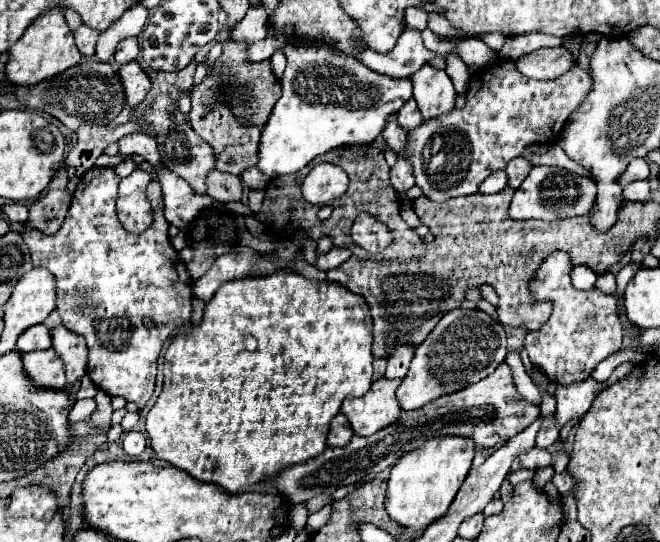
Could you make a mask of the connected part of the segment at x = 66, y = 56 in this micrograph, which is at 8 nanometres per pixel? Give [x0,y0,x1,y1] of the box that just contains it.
[5,7,83,85]

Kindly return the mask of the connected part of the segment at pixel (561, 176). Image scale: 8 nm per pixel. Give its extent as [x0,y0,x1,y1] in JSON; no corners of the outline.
[509,167,597,221]

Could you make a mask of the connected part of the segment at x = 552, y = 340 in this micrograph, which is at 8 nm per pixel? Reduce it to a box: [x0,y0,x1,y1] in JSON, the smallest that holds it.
[525,251,623,385]

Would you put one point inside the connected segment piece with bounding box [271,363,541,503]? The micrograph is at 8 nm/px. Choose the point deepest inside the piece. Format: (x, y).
(491, 411)

